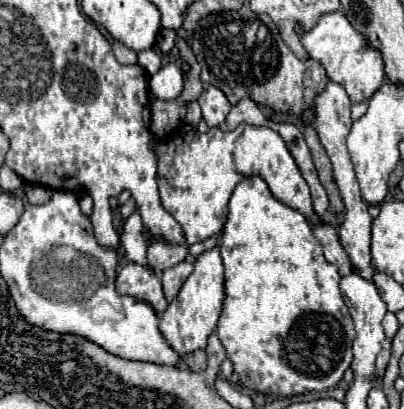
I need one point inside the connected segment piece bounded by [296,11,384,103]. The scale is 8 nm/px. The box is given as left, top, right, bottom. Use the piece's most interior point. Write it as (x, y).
(333, 42)

